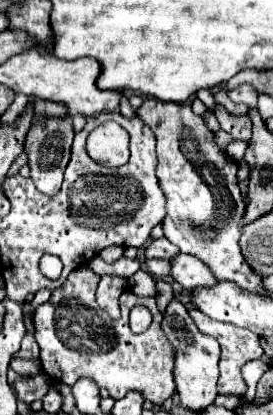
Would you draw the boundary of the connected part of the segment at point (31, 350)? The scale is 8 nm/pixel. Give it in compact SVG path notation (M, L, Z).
M26 333L26 335L24 335L22 347L20 347L20 351L16 353L16 357L20 357L20 359L32 359L32 361L38 361L38 343L36 343L34 335L30 335L30 333Z

